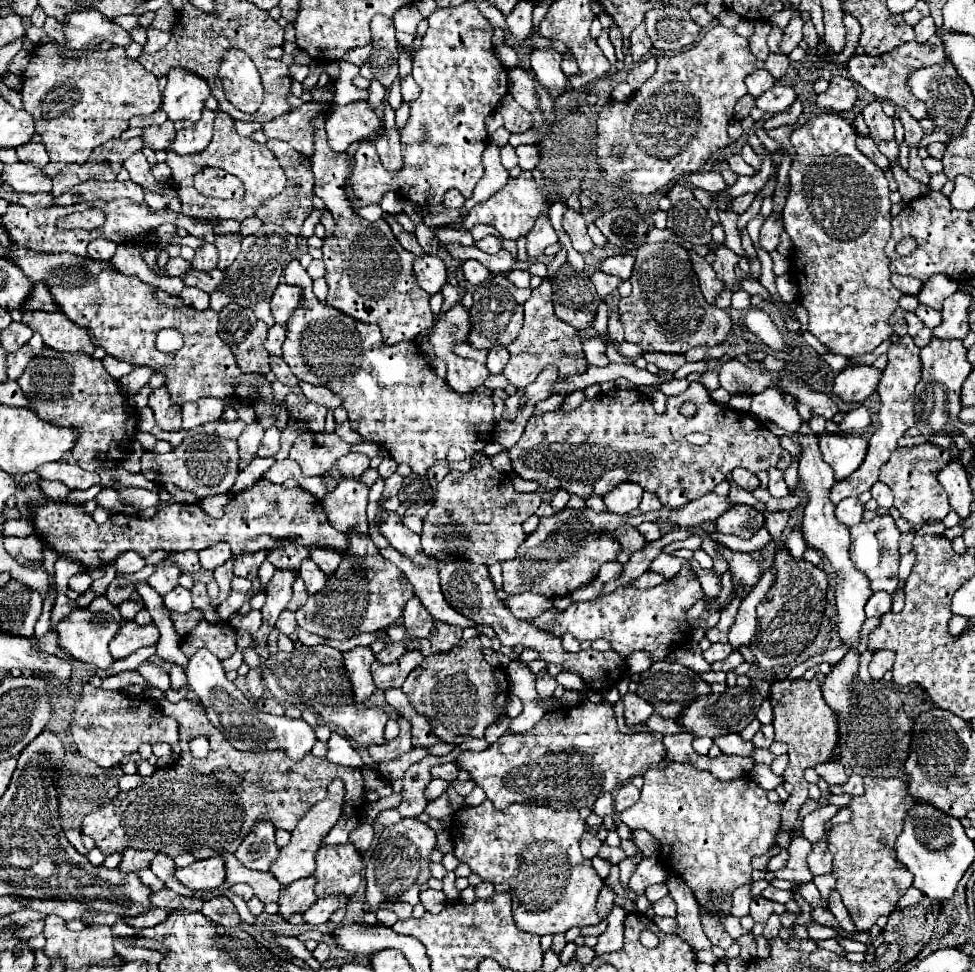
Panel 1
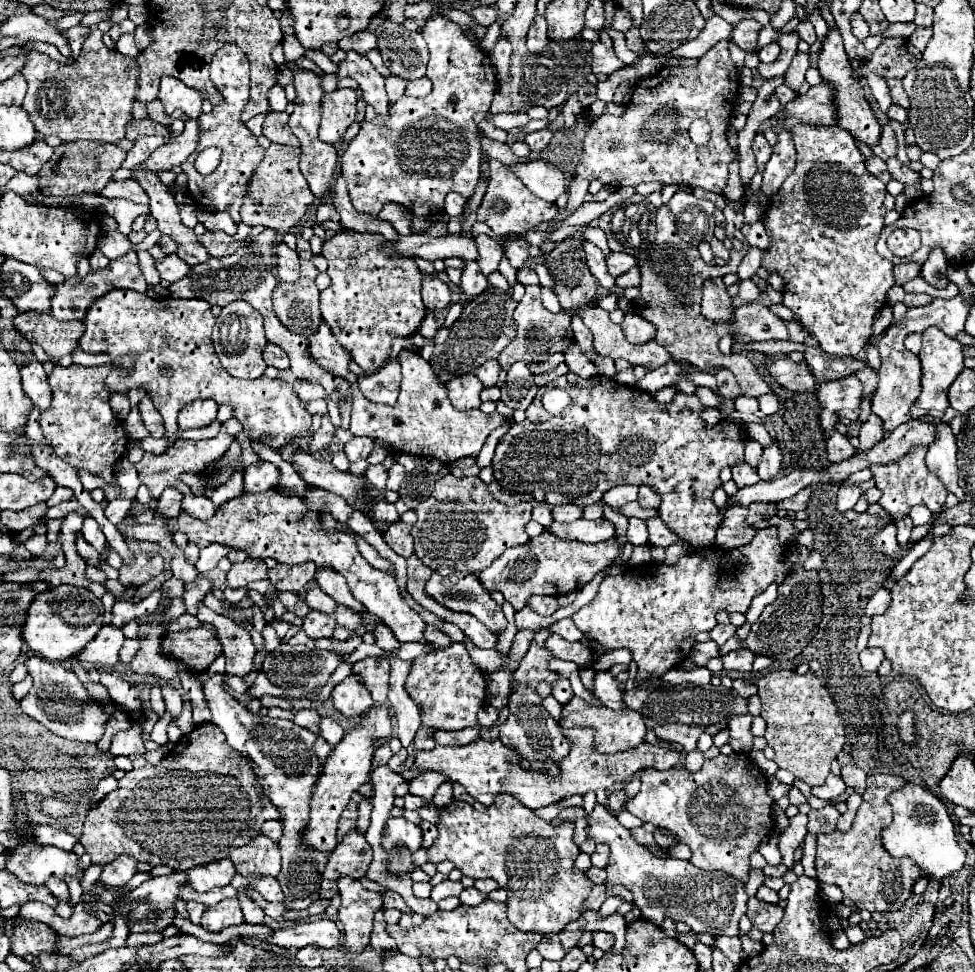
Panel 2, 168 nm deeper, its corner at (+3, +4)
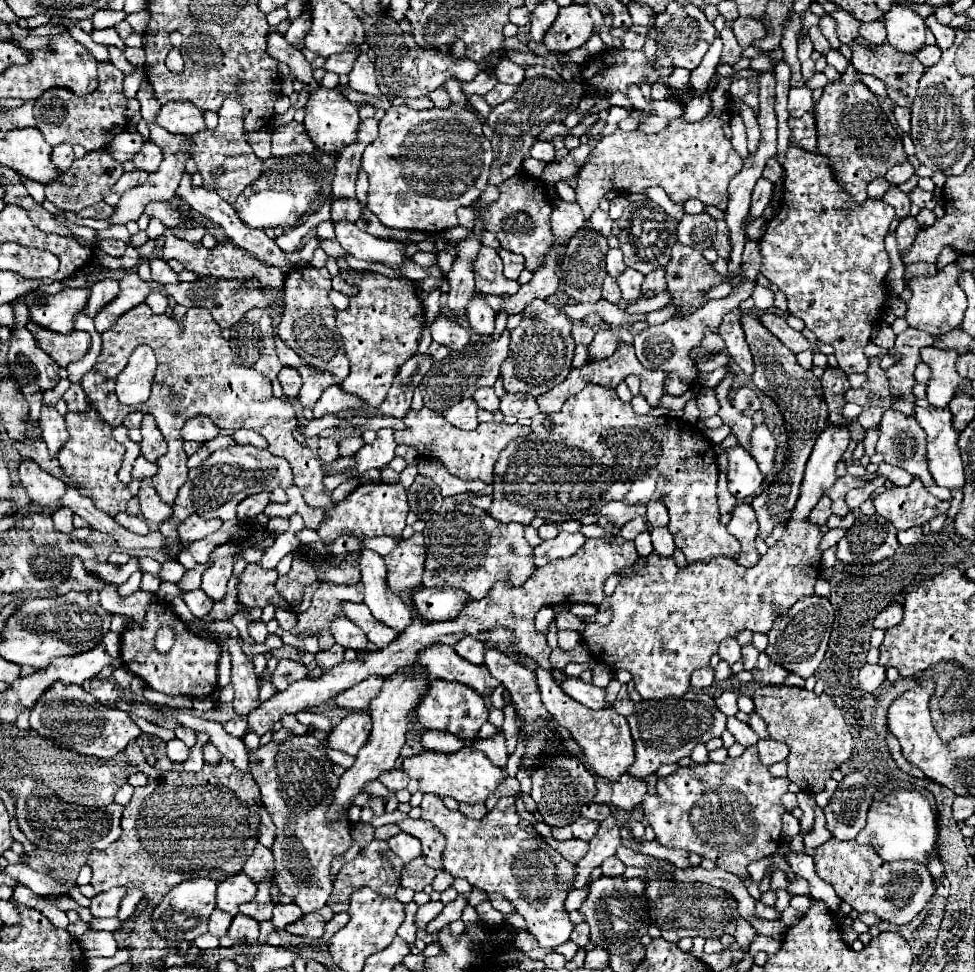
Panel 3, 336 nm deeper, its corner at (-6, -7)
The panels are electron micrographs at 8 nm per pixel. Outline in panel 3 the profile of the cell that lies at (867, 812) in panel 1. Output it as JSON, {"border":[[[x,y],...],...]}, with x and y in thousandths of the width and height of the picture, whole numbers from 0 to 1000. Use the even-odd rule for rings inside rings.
{"border":[[[852,862],[850,866],[838,872],[834,883],[836,883],[838,899],[854,912],[854,916],[865,928],[869,928],[879,938],[895,938],[899,944],[910,949],[918,949],[918,951],[934,949],[953,930],[955,922],[959,920],[959,907],[951,891],[943,887],[908,887],[895,870],[881,870],[879,866],[861,866],[858,862]]]}

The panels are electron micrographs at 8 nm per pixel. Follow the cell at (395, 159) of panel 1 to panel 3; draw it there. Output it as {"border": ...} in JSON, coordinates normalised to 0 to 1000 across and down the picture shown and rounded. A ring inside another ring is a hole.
{"border":[[[374,53],[364,62],[362,72],[358,74],[358,88],[360,88],[364,95],[370,95],[370,97],[393,99],[391,93],[389,93],[389,88],[387,88],[387,82],[385,82],[385,68],[383,68],[383,64],[376,60]]]}

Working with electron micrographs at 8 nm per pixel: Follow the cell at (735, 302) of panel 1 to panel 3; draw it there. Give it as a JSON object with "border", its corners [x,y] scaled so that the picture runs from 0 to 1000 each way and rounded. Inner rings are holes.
{"border":[[[776,294],[772,298],[772,309],[774,309],[774,317],[778,321],[785,321],[785,319],[793,317],[793,298],[783,296],[783,294]]]}

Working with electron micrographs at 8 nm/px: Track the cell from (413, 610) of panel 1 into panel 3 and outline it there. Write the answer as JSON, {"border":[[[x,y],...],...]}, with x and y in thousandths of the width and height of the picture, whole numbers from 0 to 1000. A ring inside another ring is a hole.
{"border":[[[477,654],[477,656],[473,656],[465,667],[467,667],[467,671],[469,671],[473,677],[481,679],[483,683],[495,683],[497,663],[495,663],[493,658],[489,658],[489,656],[485,656],[485,654]]]}

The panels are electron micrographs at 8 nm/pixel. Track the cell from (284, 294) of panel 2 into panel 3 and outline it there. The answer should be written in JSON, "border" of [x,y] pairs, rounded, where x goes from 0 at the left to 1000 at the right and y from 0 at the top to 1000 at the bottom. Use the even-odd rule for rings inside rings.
{"border":[[[335,276],[298,278],[298,282],[292,284],[292,292],[290,292],[292,315],[290,315],[290,327],[286,331],[286,346],[317,377],[342,383],[346,387],[346,395],[348,395],[358,385],[358,370],[354,366],[352,352],[348,352],[348,344],[344,344],[344,327],[342,327],[344,317],[335,307],[337,298],[339,298],[339,284],[337,284]]]}

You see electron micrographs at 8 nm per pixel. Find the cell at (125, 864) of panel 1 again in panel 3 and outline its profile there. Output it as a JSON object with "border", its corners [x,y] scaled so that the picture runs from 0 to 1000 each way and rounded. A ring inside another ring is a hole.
{"border":[[[118,912],[118,914],[110,916],[110,918],[99,920],[93,926],[93,934],[91,934],[95,944],[118,944],[128,918],[130,918],[130,912]]]}

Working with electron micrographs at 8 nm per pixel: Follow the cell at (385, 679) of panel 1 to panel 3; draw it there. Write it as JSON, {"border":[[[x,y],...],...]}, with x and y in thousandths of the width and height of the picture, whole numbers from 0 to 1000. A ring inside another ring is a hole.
{"border":[[[385,695],[385,698],[376,698],[372,702],[368,702],[366,706],[362,706],[360,710],[354,710],[352,714],[348,714],[348,718],[342,718],[342,722],[348,728],[364,728],[364,730],[378,730],[381,720],[389,714],[389,710],[393,708],[393,695]]]}

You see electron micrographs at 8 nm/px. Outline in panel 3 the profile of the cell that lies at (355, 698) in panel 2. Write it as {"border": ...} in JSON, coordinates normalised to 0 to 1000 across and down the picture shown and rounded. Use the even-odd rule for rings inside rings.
{"border":[[[360,733],[342,749],[335,763],[346,772],[364,778],[372,767],[372,761],[376,761],[378,753],[381,753],[381,737],[376,733]]]}

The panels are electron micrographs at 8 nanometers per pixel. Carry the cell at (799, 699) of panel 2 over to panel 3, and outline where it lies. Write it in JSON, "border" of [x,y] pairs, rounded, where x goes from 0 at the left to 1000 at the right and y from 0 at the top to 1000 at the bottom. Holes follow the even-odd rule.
{"border":[[[781,706],[774,716],[774,733],[787,743],[791,761],[809,767],[807,800],[828,817],[846,813],[852,794],[873,780],[875,757],[871,747],[848,714],[836,714],[817,706]]]}

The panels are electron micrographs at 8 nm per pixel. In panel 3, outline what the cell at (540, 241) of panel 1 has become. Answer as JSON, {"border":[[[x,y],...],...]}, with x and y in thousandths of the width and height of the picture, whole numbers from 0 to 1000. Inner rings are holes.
{"border":[[[512,257],[512,263],[518,272],[518,284],[524,286],[524,288],[530,288],[532,282],[538,278],[538,265],[532,263],[532,261],[526,261],[526,259],[520,259],[520,257]]]}

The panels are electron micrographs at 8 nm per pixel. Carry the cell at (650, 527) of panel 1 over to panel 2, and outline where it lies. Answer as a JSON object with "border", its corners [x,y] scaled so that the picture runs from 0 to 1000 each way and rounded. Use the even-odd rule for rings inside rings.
{"border":[[[644,534],[644,548],[642,548],[644,559],[648,561],[663,561],[665,559],[665,546],[663,538],[658,534]]]}

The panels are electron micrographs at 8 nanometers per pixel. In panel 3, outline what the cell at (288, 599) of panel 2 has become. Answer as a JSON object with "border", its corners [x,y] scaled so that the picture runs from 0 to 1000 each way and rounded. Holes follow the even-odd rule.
{"border":[[[284,626],[282,636],[284,636],[284,640],[288,642],[288,646],[290,646],[290,648],[301,648],[301,644],[305,644],[305,632],[303,632],[303,630],[298,630],[298,628]]]}

